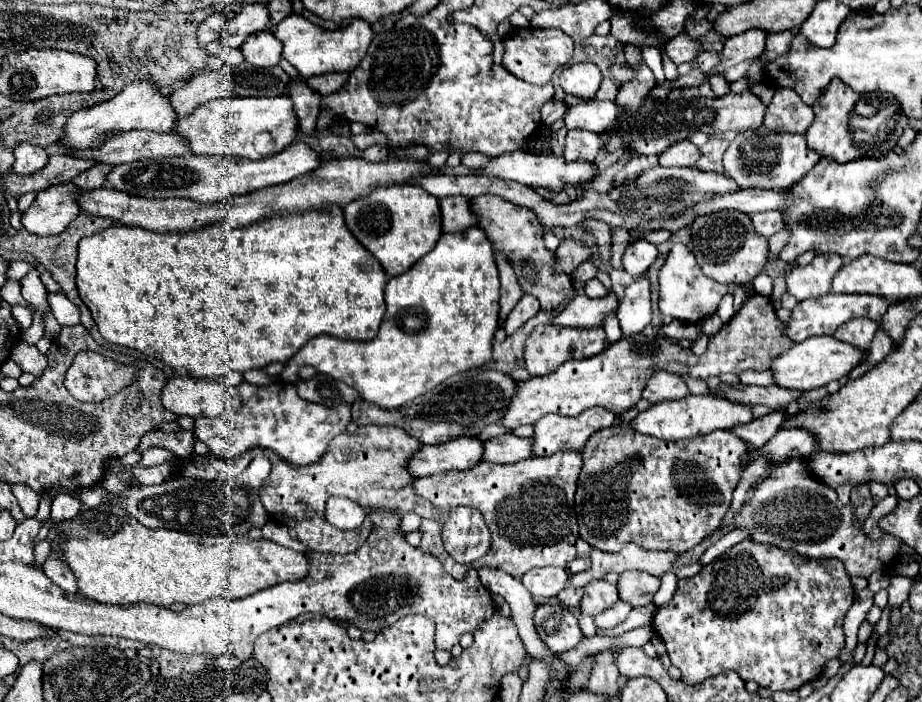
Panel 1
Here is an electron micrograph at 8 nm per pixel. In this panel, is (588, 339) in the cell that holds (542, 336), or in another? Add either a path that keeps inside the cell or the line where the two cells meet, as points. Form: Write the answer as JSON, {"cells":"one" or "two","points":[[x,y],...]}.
{"cells":"one","points":[[565,337],[574,336]]}

